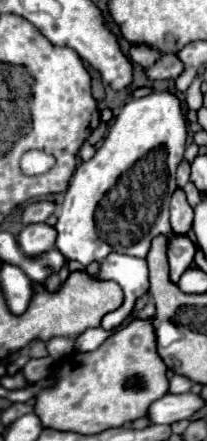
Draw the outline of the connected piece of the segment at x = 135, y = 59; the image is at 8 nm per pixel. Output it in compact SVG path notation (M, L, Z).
M131 46L129 48L129 58L133 64L139 64L143 68L147 68L149 64L153 64L157 60L159 52L155 48L149 48L149 46Z

